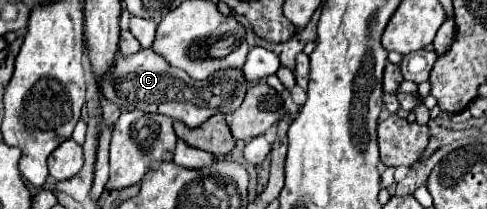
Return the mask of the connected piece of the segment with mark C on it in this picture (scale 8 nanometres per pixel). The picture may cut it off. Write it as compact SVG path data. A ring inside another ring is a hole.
M139 50L133 56L123 58L121 54L115 60L113 72L101 84L103 96L117 104L123 112L137 108L143 112L157 112L171 116L173 120L185 122L189 128L201 126L207 118L215 114L231 114L243 102L245 92L249 90L249 80L243 76L241 68L223 68L217 74L211 74L207 80L193 80L181 68L171 68L163 56L155 50Z

